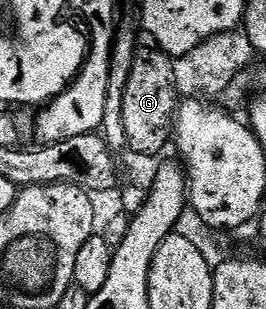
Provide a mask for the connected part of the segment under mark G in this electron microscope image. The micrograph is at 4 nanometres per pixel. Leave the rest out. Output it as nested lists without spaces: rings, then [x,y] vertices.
[[[161,49],[153,50],[139,50],[132,63],[132,73],[128,75],[128,85],[124,89],[122,108],[126,146],[138,155],[158,155],[169,143],[171,146],[180,106],[174,59]]]

